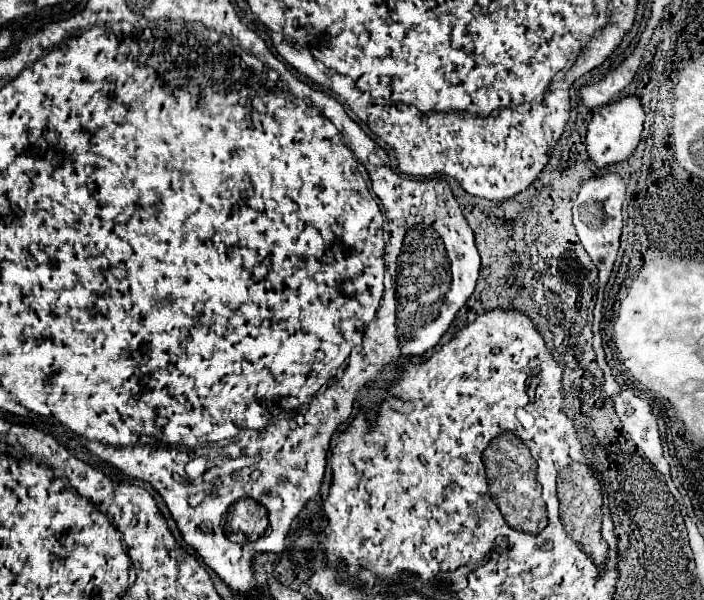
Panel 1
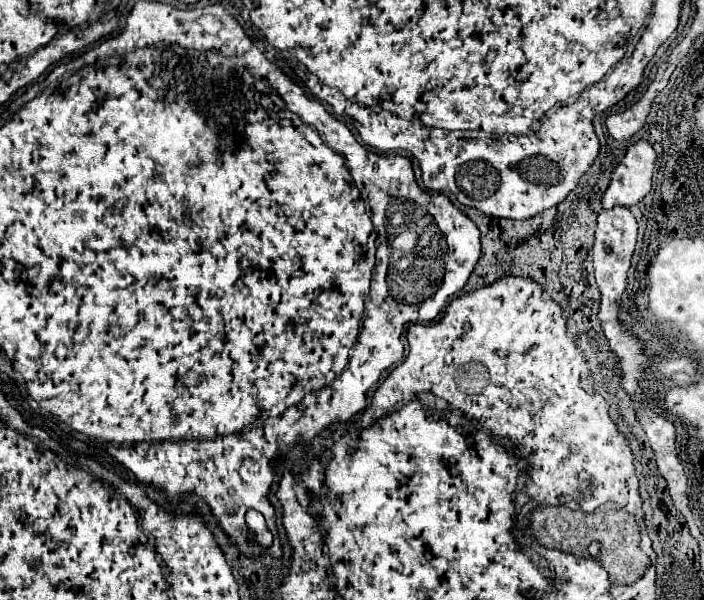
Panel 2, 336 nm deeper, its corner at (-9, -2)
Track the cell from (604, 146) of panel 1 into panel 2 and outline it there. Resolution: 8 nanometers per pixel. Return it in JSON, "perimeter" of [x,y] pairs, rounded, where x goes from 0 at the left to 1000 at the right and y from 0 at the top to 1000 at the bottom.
{"perimeter":[[[906,233],[892,243],[884,270],[869,287],[866,307],[855,327],[855,343],[898,343],[912,333],[926,313],[929,267],[932,253],[920,233]]]}

